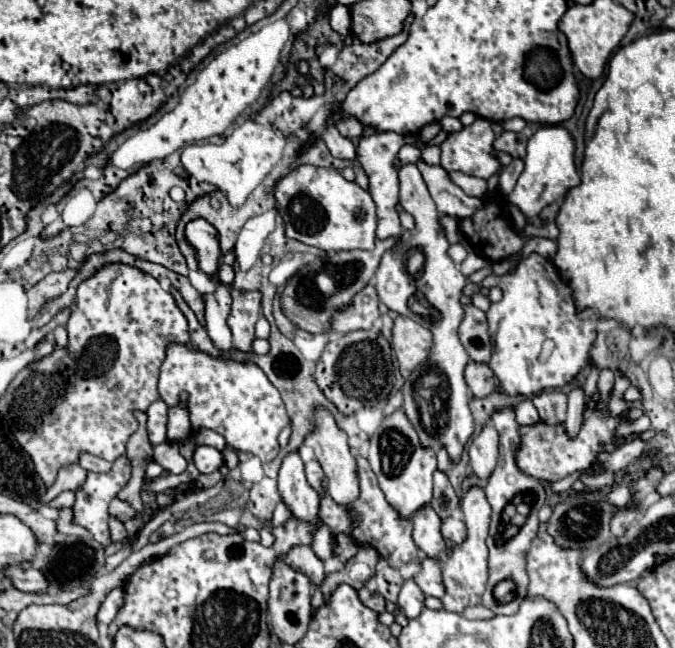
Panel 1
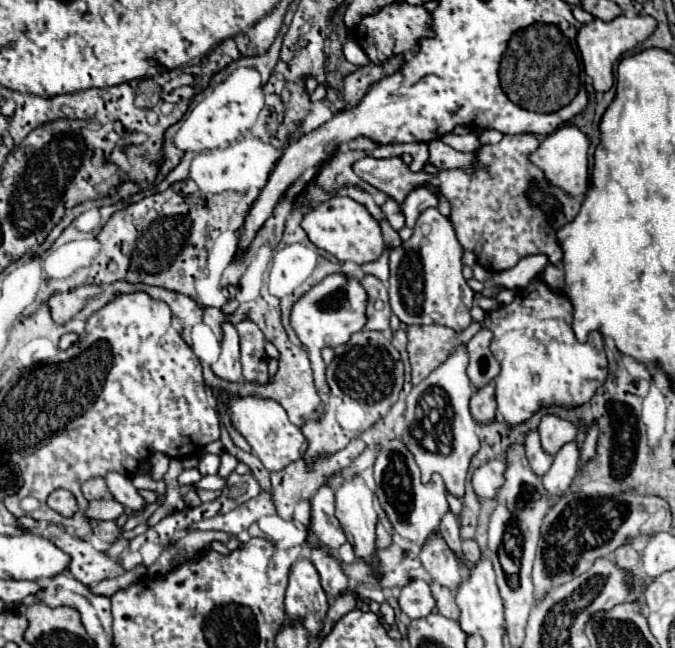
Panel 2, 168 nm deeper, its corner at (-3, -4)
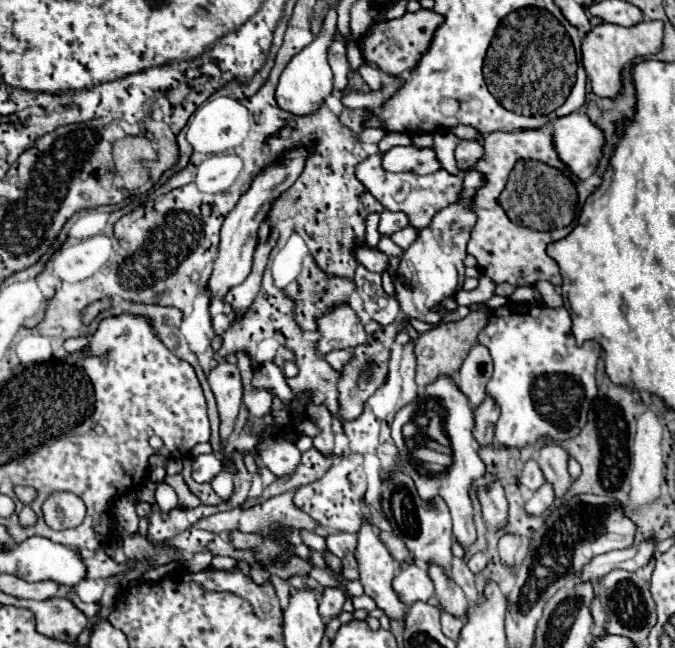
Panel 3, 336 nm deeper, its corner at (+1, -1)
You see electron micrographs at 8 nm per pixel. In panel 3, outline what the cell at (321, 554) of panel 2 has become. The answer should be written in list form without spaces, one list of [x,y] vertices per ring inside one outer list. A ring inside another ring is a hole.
[[[324,588],[322,594],[320,594],[320,600],[318,600],[322,620],[328,622],[330,618],[338,616],[342,612],[344,600],[346,600],[346,596],[344,596],[344,592],[340,588]]]

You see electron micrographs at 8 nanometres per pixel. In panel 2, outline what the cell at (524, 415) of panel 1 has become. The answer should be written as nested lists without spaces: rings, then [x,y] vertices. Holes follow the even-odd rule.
[[[532,431],[528,437],[526,437],[526,457],[528,457],[528,463],[532,467],[532,471],[542,477],[550,465],[552,465],[552,457],[546,455],[540,447],[540,437],[538,437],[538,431]]]

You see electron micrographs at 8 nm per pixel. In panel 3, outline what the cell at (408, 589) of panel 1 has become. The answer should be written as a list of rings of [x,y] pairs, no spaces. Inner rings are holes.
[[[416,564],[404,566],[396,574],[392,586],[398,592],[402,604],[406,604],[406,606],[412,606],[418,600],[426,602],[428,598],[434,596],[434,584],[432,584],[432,580],[428,578],[426,570],[418,568]]]

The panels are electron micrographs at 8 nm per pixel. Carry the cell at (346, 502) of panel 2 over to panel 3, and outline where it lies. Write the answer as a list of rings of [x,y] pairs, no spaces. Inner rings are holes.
[[[368,516],[362,518],[360,530],[358,530],[358,544],[356,544],[354,556],[358,560],[358,572],[360,572],[360,582],[364,586],[364,594],[368,594],[370,598],[374,598],[374,602],[378,604],[378,608],[382,608],[388,618],[402,620],[404,618],[404,612],[406,612],[406,606],[398,600],[396,592],[392,590],[392,578],[396,574],[396,562],[392,560],[392,556],[386,550],[386,546],[380,542],[380,538],[376,534],[376,528],[372,526],[372,522],[370,522]]]

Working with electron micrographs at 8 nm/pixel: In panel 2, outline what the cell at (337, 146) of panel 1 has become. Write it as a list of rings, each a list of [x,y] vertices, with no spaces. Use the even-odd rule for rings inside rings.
[[[530,133],[504,135],[504,139],[496,145],[480,145],[474,153],[472,173],[464,169],[440,171],[438,175],[430,175],[426,171],[412,173],[400,157],[364,157],[354,163],[354,173],[396,203],[402,203],[408,193],[418,187],[436,187],[450,203],[450,217],[460,245],[466,251],[472,251],[478,265],[486,271],[508,271],[520,259],[538,253],[546,255],[552,265],[558,265],[562,261],[562,249],[552,223],[558,223],[558,229],[562,229],[574,221],[581,203],[580,199],[574,199],[544,181],[544,173],[530,161],[530,153],[534,153],[538,145],[538,137]]]

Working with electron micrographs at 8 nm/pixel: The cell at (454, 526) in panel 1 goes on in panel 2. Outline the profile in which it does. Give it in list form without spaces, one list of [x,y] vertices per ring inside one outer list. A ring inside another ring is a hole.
[[[472,539],[464,541],[464,543],[462,543],[462,551],[464,551],[466,559],[468,559],[472,565],[478,563],[478,559],[480,559],[480,547],[478,547],[476,541],[472,541]]]

